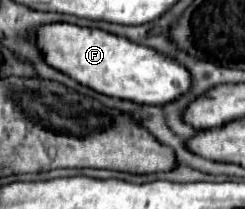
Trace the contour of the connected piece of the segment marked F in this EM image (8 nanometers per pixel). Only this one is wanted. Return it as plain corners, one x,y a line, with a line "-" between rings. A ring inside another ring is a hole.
49,23
35,29
35,45
49,67
107,97
119,97
145,105
163,105
191,87
189,71
177,61
101,29

